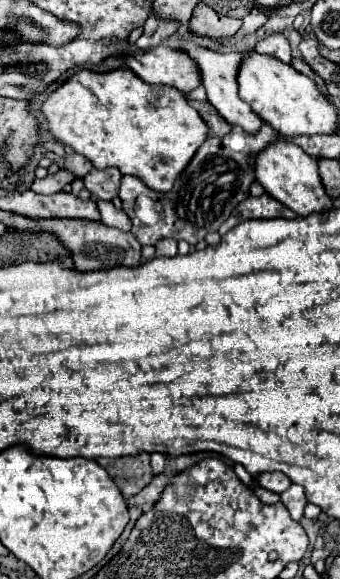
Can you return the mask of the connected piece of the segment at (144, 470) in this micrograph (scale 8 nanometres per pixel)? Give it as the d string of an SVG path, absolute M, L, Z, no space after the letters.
M138 455L132 459L96 459L96 461L110 473L110 477L120 487L126 499L138 495L154 477L150 469L150 455Z

